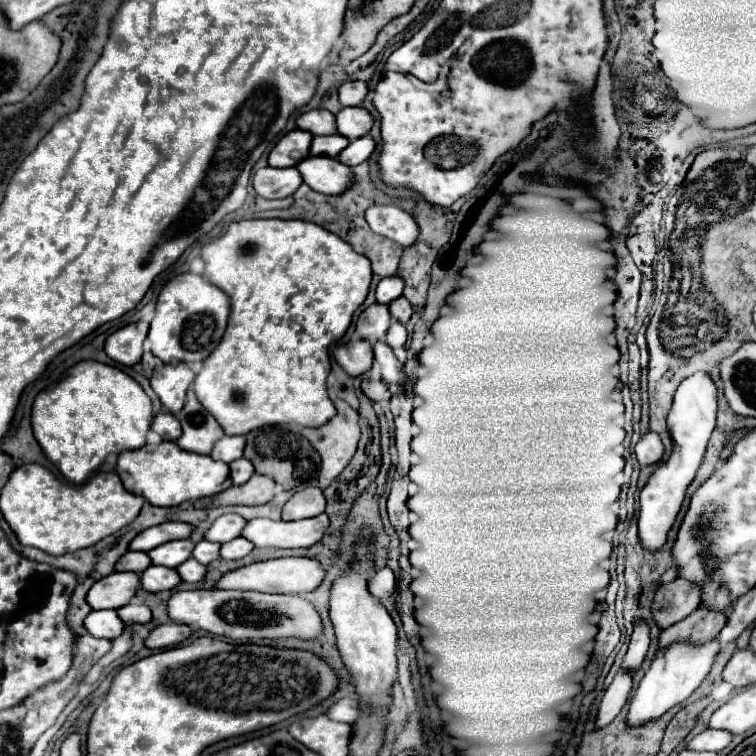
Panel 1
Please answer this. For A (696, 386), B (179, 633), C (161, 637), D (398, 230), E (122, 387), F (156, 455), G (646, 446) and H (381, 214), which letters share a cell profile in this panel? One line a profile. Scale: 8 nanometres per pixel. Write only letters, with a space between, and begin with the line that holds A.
A
B C
D H
E
F
G

